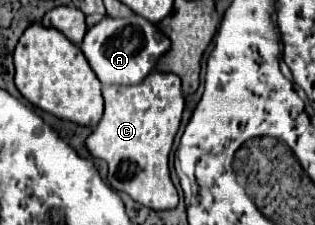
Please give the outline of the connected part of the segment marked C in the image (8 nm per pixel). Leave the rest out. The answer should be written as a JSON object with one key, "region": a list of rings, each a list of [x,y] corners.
{"region":[[[153,71],[139,85],[103,87],[103,99],[105,113],[95,131],[87,137],[85,145],[93,157],[107,161],[107,179],[111,187],[127,193],[133,201],[149,209],[175,209],[179,197],[175,185],[171,183],[167,161],[185,107],[181,79],[175,73]]]}

